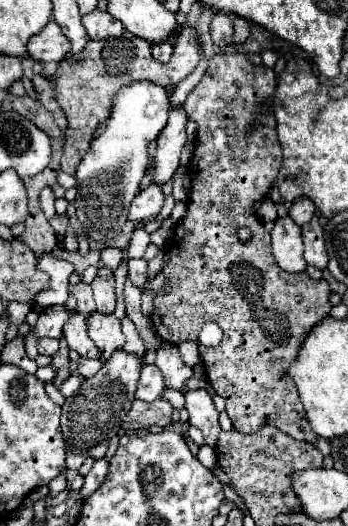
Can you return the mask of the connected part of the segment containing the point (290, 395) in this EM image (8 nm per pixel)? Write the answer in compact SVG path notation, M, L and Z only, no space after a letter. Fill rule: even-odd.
M218 53L218 55L210 57L206 75L204 75L202 81L192 89L192 93L188 95L188 99L186 99L186 103L184 103L188 117L198 125L198 133L196 133L196 139L194 139L194 157L192 157L190 167L188 167L188 169L190 169L190 177L192 177L192 193L190 193L190 201L188 201L188 211L186 211L186 217L184 217L182 221L176 223L174 235L172 235L172 239L170 239L170 241L166 243L166 247L164 247L166 253L168 253L168 257L170 257L168 263L164 265L164 269L162 269L150 283L144 285L144 289L154 289L154 291L156 291L156 295L154 295L152 323L154 323L156 333L158 333L164 341L174 343L174 345L178 345L178 343L182 343L182 341L198 341L200 327L202 327L204 323L208 323L208 321L216 321L216 323L220 325L220 329L224 331L222 341L220 341L216 347L198 345L198 351L200 351L200 359L202 359L202 363L204 363L206 377L208 377L210 385L212 385L214 391L226 401L226 413L228 413L228 417L232 419L234 429L238 429L240 433L254 433L260 425L272 423L274 427L278 427L280 431L288 433L288 435L294 437L294 439L308 441L308 443L316 443L316 441L318 441L318 435L314 435L314 431L312 431L312 427L310 427L310 423L308 423L308 419L306 419L304 407L302 407L302 403L300 403L296 385L294 385L294 381L292 381L290 375L288 375L288 369L290 369L290 365L294 363L294 359L298 357L298 351L302 349L302 343L304 343L304 339L308 337L310 329L330 315L332 305L330 305L330 299L328 299L328 297L330 297L332 291L330 291L330 285L328 285L326 279L318 279L318 281L316 281L316 279L310 279L306 273L286 273L286 271L282 271L282 267L276 265L274 255L272 255L272 249L270 249L270 233L264 229L260 217L258 217L258 215L254 213L254 209L252 209L252 205L254 205L256 201L266 199L268 191L270 191L270 189L276 185L276 181L278 181L278 171L280 171L280 163L282 163L282 147L280 147L278 137L276 137L276 121L274 121L272 115L262 117L262 121L258 123L258 131L256 131L252 137L246 139L244 131L246 131L246 127L254 121L254 111L256 111L258 103L266 101L266 99L274 93L274 87L276 87L276 73L274 73L274 69L270 69L270 67L266 67L266 65L254 65L254 63L250 63L250 61L248 61L248 55L244 55L244 53ZM242 227L250 229L250 233L252 233L248 241L238 239L238 229L242 229ZM166 283L170 285L168 291L164 291L164 285L166 285Z

